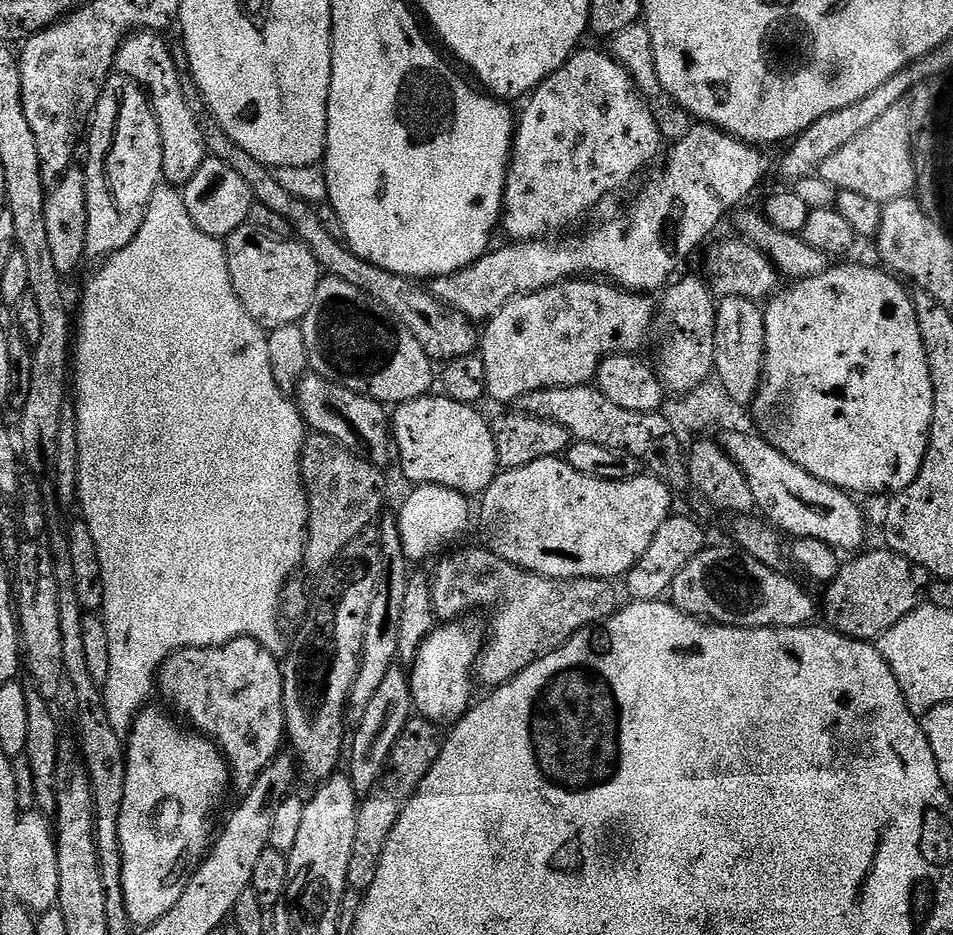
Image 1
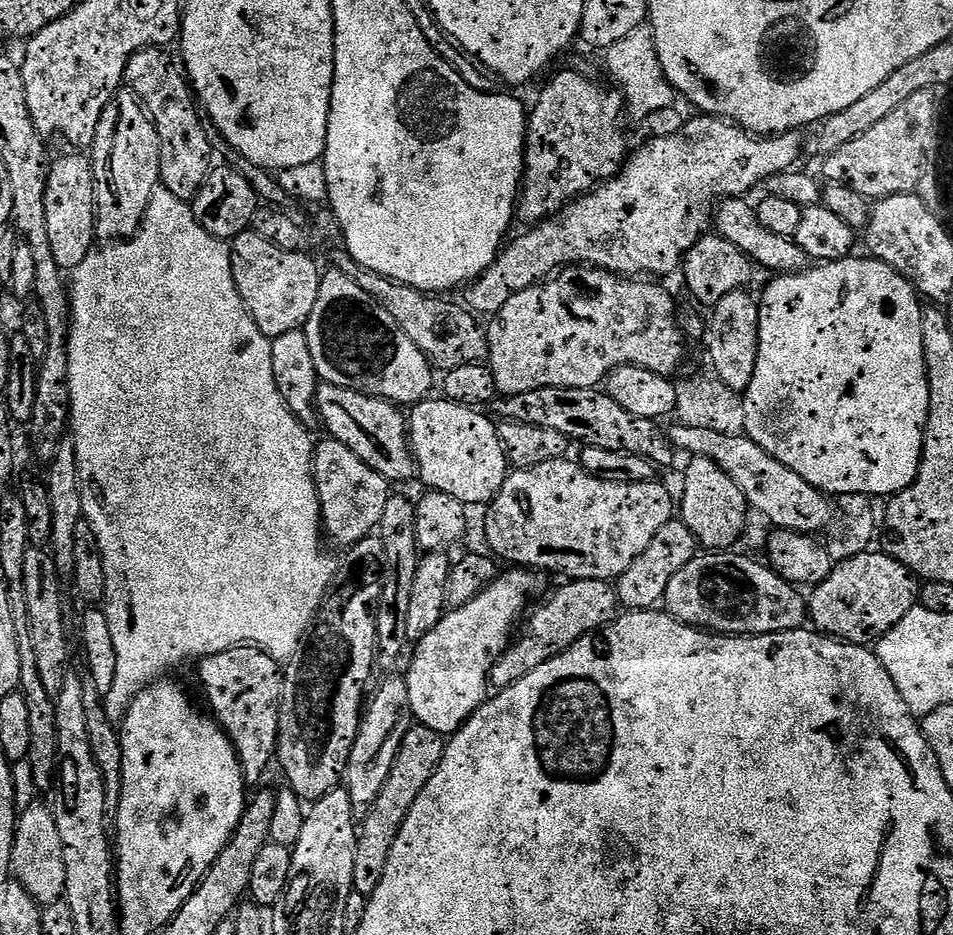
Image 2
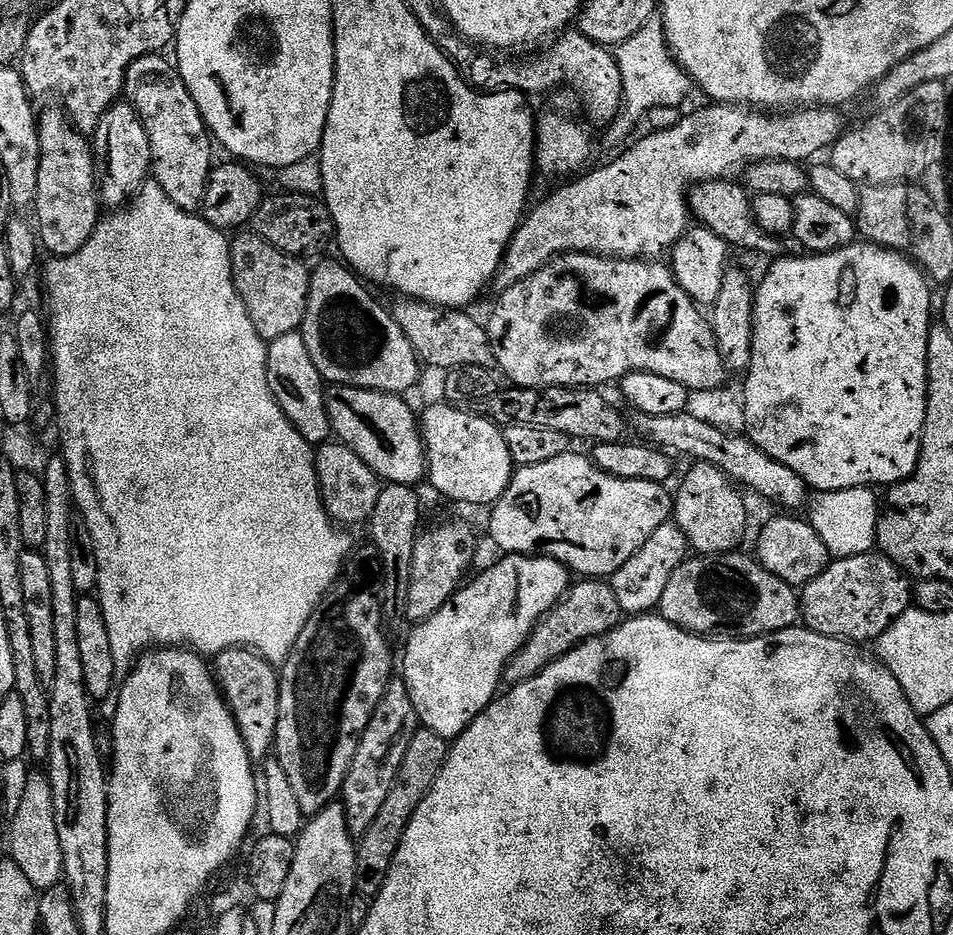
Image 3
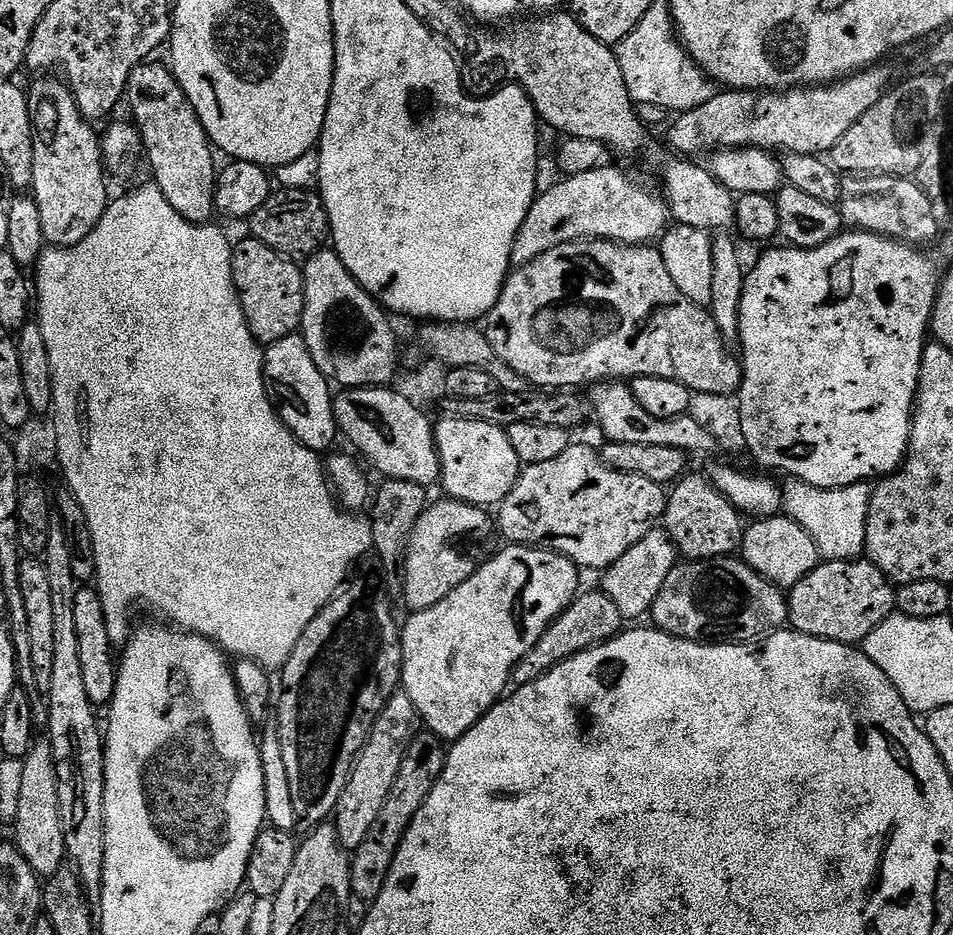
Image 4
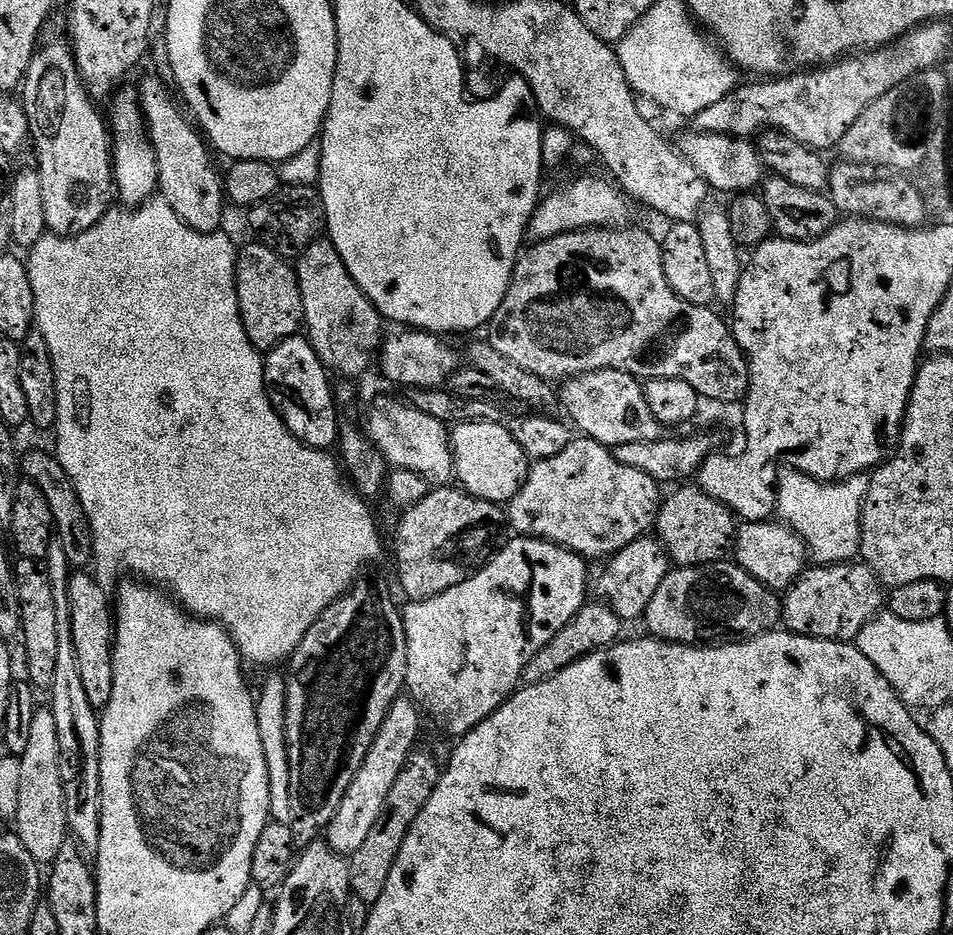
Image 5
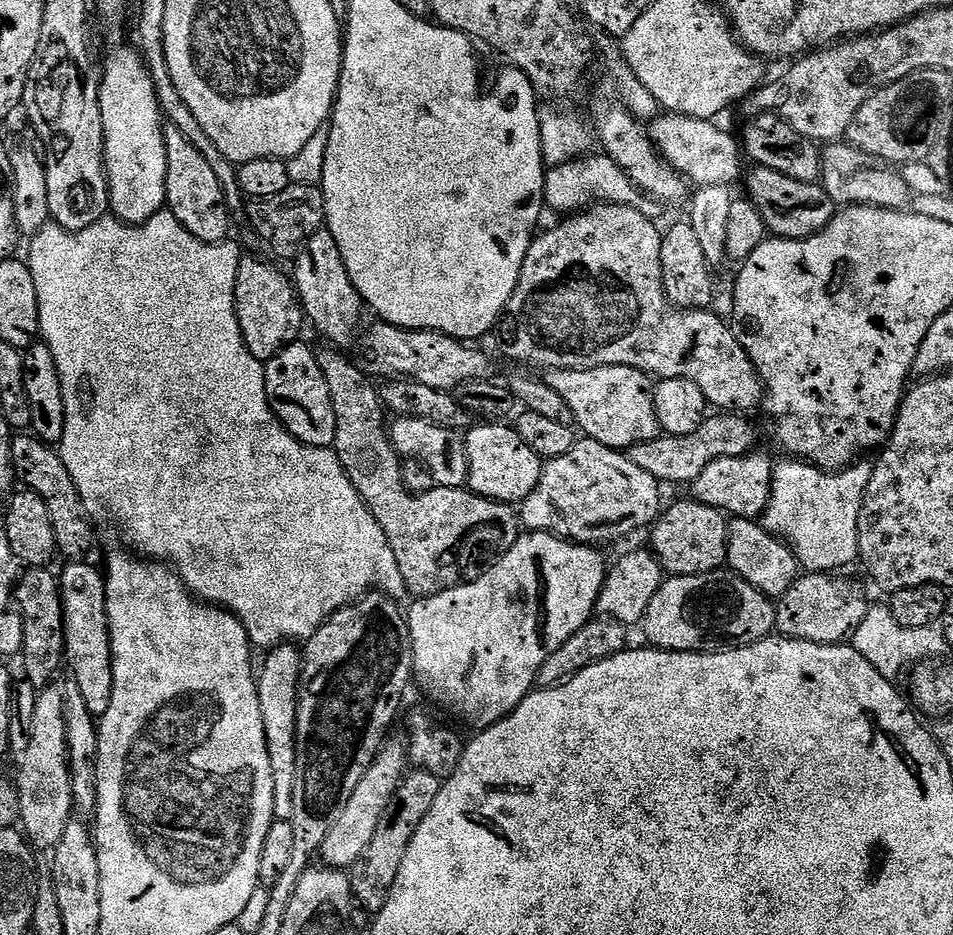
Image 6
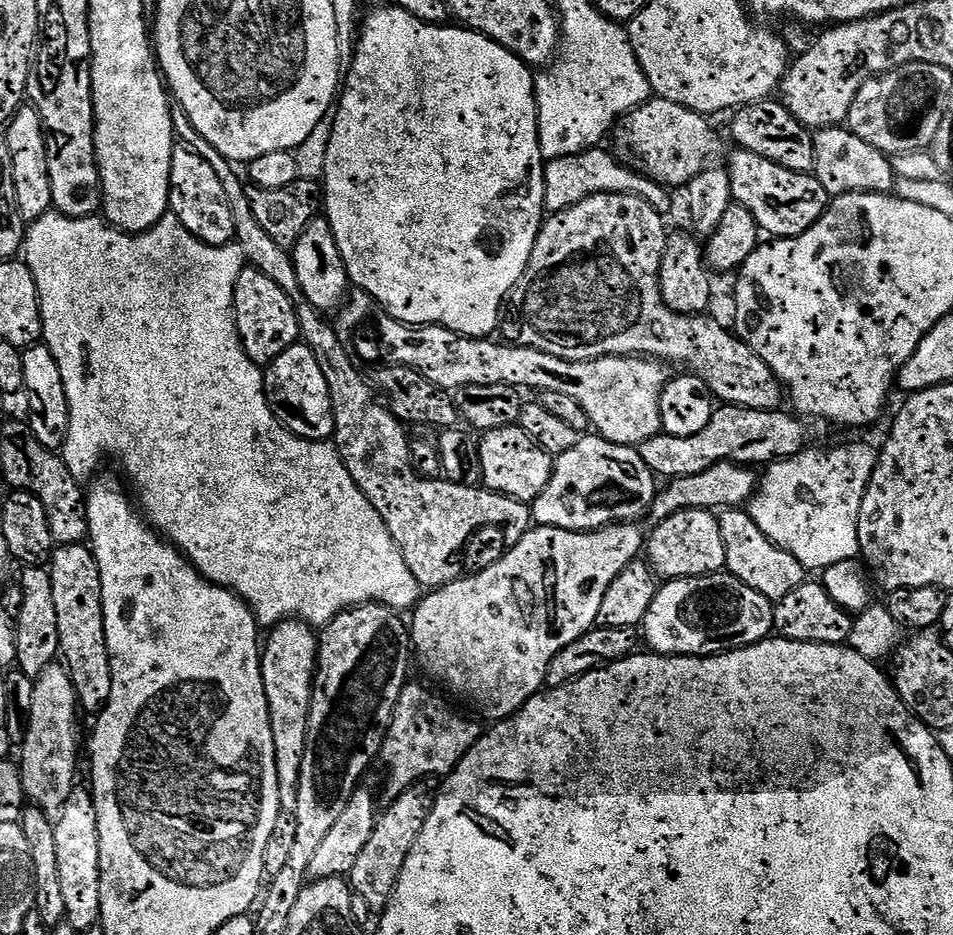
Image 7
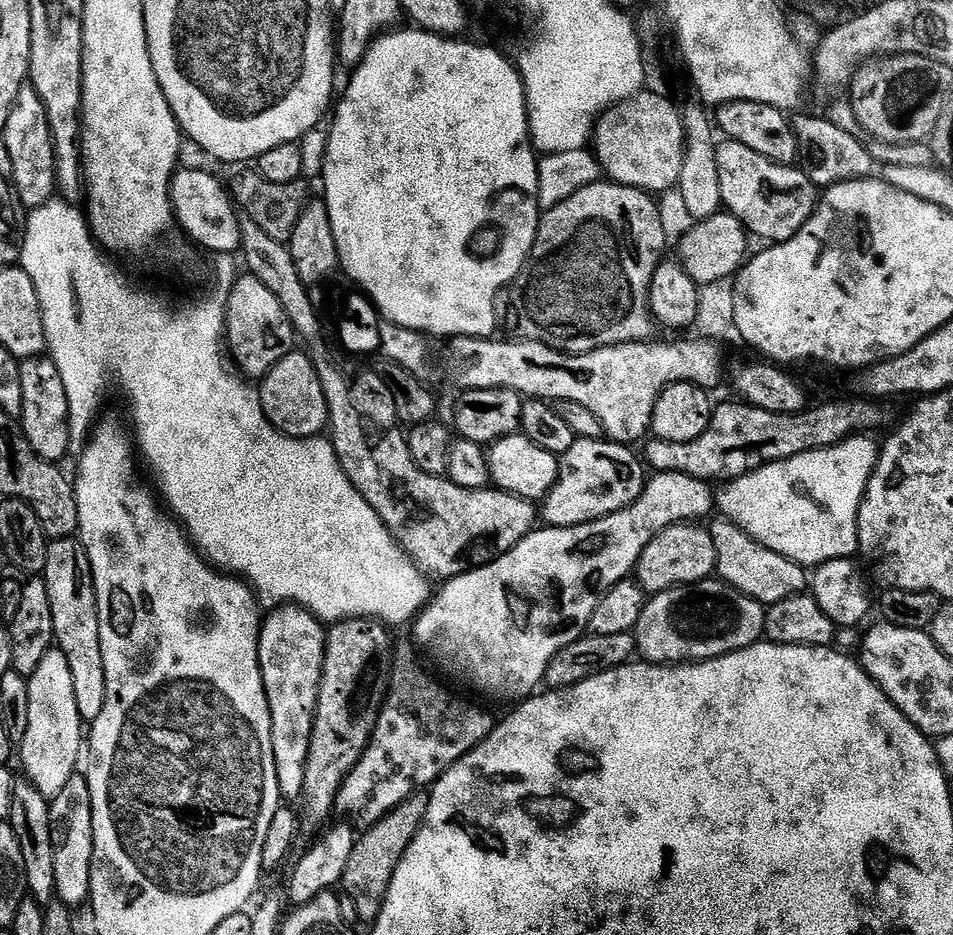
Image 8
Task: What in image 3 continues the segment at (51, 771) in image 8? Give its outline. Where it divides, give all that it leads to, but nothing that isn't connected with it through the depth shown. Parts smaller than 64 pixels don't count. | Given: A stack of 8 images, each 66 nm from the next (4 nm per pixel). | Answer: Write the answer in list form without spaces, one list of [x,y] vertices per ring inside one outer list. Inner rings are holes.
[[[33,771],[23,791],[22,804],[10,819],[12,837],[8,840],[10,858],[22,868],[22,874],[30,880],[37,890],[55,888],[64,875],[62,846],[58,842],[58,826],[54,818],[54,798],[52,782],[43,771]]]

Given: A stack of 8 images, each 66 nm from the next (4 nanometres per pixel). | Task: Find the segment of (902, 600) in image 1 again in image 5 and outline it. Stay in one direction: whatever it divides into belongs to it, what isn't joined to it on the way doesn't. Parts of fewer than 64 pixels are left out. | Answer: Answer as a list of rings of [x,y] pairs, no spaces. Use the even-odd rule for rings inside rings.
[[[849,562],[812,566],[783,593],[782,624],[795,636],[852,642],[874,617],[880,615],[885,604],[885,589],[867,564]]]

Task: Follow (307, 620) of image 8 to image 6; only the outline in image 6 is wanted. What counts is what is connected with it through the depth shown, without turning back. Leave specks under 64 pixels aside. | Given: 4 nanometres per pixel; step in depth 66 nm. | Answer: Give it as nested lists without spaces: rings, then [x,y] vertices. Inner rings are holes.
[[[295,643],[276,645],[267,653],[264,665],[259,665],[256,689],[258,702],[262,706],[262,726],[266,730],[266,746],[270,750],[270,770],[274,770],[274,810],[276,819],[291,820],[294,810],[294,774],[296,773],[296,699],[300,685],[300,662],[302,652]]]

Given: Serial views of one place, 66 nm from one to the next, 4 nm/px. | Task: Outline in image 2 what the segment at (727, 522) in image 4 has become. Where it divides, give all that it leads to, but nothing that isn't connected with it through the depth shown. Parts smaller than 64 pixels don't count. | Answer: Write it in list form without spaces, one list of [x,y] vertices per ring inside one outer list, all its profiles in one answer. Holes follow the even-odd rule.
[[[701,456],[691,457],[684,472],[684,493],[678,496],[678,516],[696,537],[696,543],[704,550],[728,550],[744,532],[750,505],[717,464]]]

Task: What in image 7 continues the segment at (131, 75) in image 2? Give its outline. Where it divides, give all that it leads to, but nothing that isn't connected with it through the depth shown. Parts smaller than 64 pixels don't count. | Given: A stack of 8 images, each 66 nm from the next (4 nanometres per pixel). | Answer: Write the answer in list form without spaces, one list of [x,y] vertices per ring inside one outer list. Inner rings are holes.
[[[183,146],[172,149],[168,206],[171,215],[178,218],[186,231],[204,244],[222,246],[235,241],[234,214],[230,214],[230,202],[226,202],[226,190],[222,190],[222,182],[218,182],[214,166],[210,166],[210,162],[203,160],[197,152]]]

